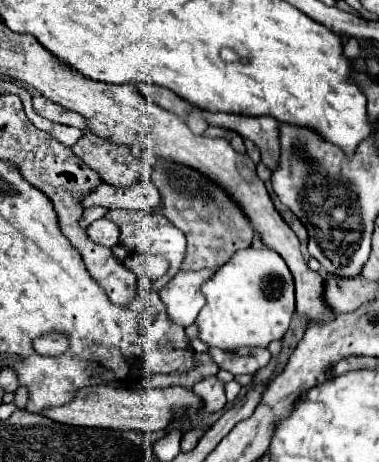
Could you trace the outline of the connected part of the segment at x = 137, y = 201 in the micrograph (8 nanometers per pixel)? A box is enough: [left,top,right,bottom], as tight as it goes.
[84,180,160,210]

